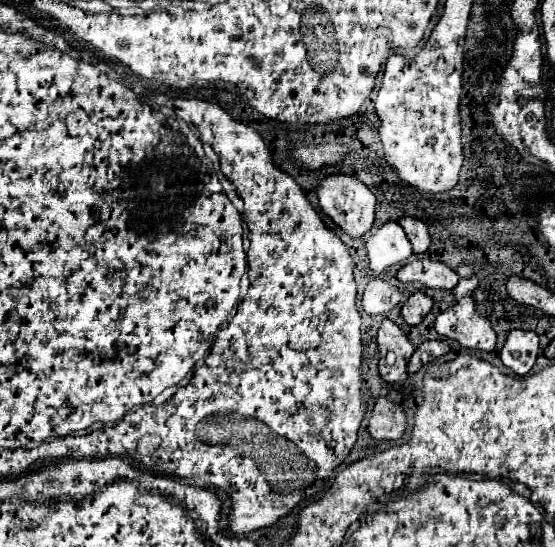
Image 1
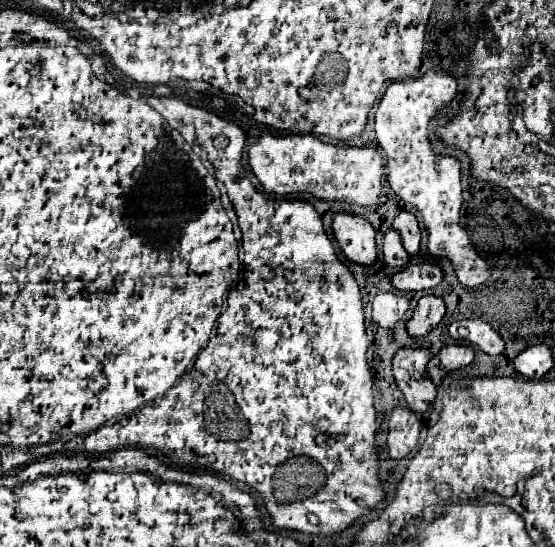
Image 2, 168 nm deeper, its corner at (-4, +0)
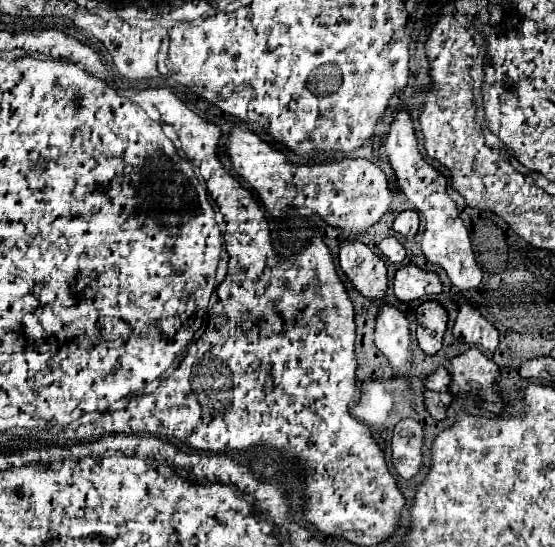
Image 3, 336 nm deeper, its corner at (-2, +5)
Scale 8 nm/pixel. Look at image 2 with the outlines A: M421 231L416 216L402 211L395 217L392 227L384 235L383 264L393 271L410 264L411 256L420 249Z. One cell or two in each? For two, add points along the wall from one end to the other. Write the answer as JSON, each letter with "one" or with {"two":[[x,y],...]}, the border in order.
{"A":{"two":[[391,228],[399,235],[403,249],[410,256]]}}

